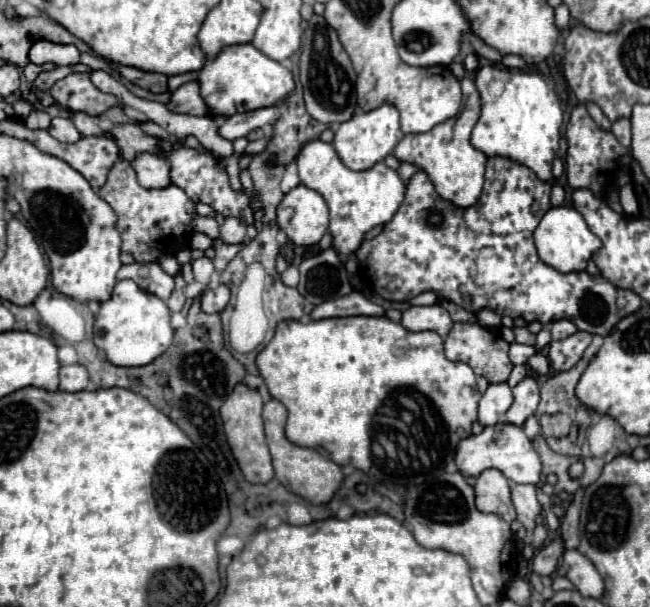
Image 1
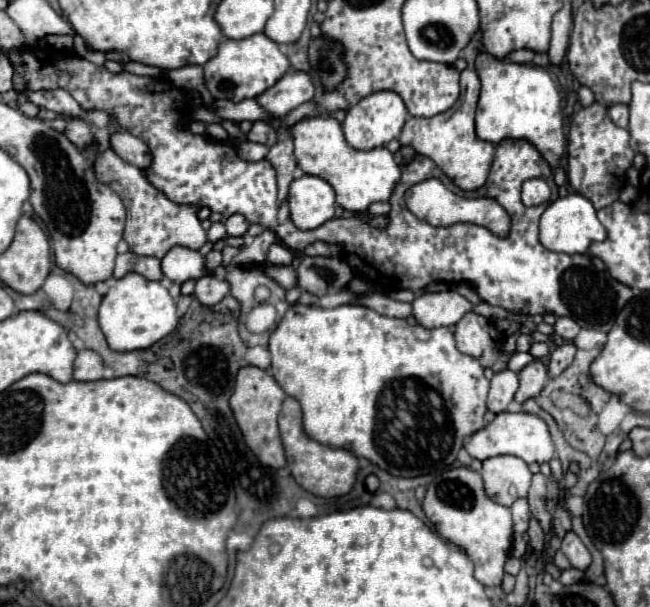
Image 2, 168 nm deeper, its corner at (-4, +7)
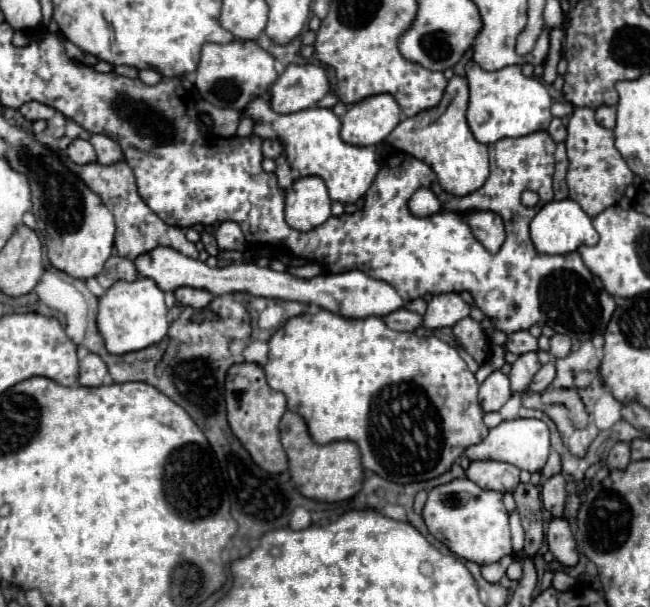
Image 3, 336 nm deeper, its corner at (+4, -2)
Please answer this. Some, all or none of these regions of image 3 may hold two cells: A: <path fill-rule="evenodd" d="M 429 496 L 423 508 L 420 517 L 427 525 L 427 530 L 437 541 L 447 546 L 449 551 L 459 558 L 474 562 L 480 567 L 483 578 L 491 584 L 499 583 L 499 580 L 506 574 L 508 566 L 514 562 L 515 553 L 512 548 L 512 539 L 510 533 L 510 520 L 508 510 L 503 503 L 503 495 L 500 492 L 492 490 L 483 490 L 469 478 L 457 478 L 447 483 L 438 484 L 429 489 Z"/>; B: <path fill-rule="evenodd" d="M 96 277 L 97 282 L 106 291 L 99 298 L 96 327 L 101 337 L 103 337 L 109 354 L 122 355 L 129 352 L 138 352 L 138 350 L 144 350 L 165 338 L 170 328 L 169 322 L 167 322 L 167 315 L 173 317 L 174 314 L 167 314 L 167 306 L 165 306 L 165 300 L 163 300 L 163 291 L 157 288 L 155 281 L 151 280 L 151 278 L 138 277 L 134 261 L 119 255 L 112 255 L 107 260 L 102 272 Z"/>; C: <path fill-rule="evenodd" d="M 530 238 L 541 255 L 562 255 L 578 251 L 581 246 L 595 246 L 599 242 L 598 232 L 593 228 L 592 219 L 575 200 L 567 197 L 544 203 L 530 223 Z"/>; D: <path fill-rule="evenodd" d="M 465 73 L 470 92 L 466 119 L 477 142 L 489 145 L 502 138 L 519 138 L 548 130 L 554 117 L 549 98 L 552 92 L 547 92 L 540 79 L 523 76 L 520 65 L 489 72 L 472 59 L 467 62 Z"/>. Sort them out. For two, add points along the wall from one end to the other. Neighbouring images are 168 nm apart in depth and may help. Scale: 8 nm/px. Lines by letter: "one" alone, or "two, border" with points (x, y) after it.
A: two, border (514, 556), (507, 554), (480, 567)
B: two, border (138, 279), (133, 281), (118, 279), (105, 290)
C: one
D: one

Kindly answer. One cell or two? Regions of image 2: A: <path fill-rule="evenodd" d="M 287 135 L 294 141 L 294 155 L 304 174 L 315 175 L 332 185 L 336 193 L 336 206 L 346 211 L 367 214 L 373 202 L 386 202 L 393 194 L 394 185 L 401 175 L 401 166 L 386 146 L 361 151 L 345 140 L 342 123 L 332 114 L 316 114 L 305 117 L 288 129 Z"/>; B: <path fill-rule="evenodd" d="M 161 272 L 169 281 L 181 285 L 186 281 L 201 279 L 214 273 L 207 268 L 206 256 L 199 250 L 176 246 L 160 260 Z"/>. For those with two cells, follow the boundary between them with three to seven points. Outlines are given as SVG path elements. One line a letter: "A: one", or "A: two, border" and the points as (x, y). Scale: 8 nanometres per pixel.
A: one
B: one

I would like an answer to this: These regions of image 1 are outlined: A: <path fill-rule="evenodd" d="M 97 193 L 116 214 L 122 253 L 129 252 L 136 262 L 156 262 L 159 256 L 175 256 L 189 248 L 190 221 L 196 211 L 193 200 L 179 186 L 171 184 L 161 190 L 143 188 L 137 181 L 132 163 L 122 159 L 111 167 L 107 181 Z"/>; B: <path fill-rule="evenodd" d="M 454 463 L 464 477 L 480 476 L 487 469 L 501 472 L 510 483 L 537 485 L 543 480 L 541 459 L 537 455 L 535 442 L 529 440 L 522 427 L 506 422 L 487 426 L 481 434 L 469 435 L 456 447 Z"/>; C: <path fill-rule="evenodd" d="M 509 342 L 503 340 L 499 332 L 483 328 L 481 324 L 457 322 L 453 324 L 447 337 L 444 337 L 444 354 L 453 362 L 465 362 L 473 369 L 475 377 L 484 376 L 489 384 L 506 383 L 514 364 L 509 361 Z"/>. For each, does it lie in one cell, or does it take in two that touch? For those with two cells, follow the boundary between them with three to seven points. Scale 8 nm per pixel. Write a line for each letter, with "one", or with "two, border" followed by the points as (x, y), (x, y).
A: one
B: one
C: one

